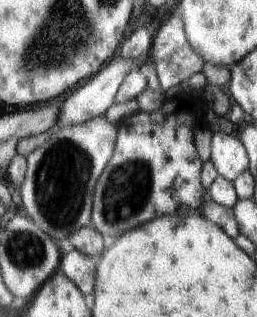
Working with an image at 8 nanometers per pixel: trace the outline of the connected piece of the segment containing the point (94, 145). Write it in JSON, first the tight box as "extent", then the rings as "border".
{"extent":[17,115,117,240],"border":[[[103,115],[81,125],[67,126],[60,130],[53,129],[49,139],[26,157],[26,174],[19,188],[20,198],[17,201],[27,211],[29,219],[36,222],[50,238],[64,240],[78,229],[92,225],[95,184],[113,155],[116,135],[117,126],[107,122]]]}

